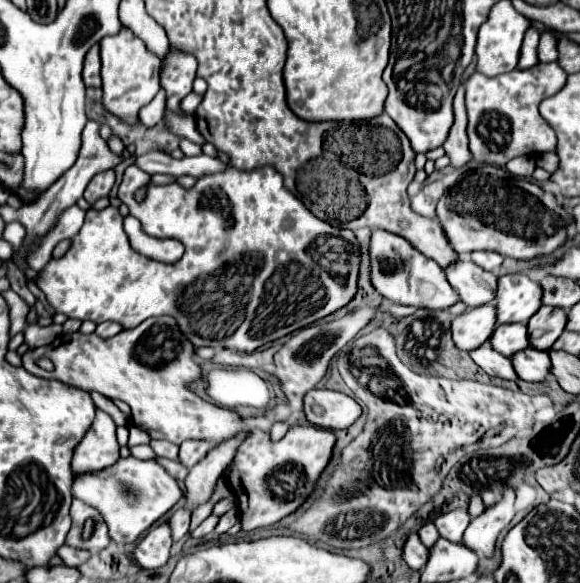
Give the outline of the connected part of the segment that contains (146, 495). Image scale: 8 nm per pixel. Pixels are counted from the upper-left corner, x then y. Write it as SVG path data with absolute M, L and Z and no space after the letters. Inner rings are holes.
M133 456L121 458L111 468L95 474L85 474L75 478L73 496L85 504L97 508L109 526L109 536L117 544L135 544L143 532L151 528L179 498L183 498L175 478L171 478L165 468L155 460L137 460Z

